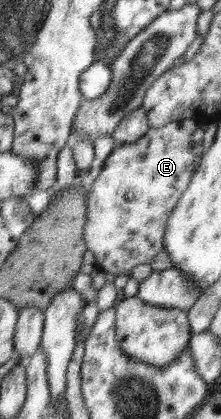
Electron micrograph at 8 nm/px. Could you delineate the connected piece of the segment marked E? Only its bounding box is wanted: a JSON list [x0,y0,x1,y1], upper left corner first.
[83,119,200,277]

